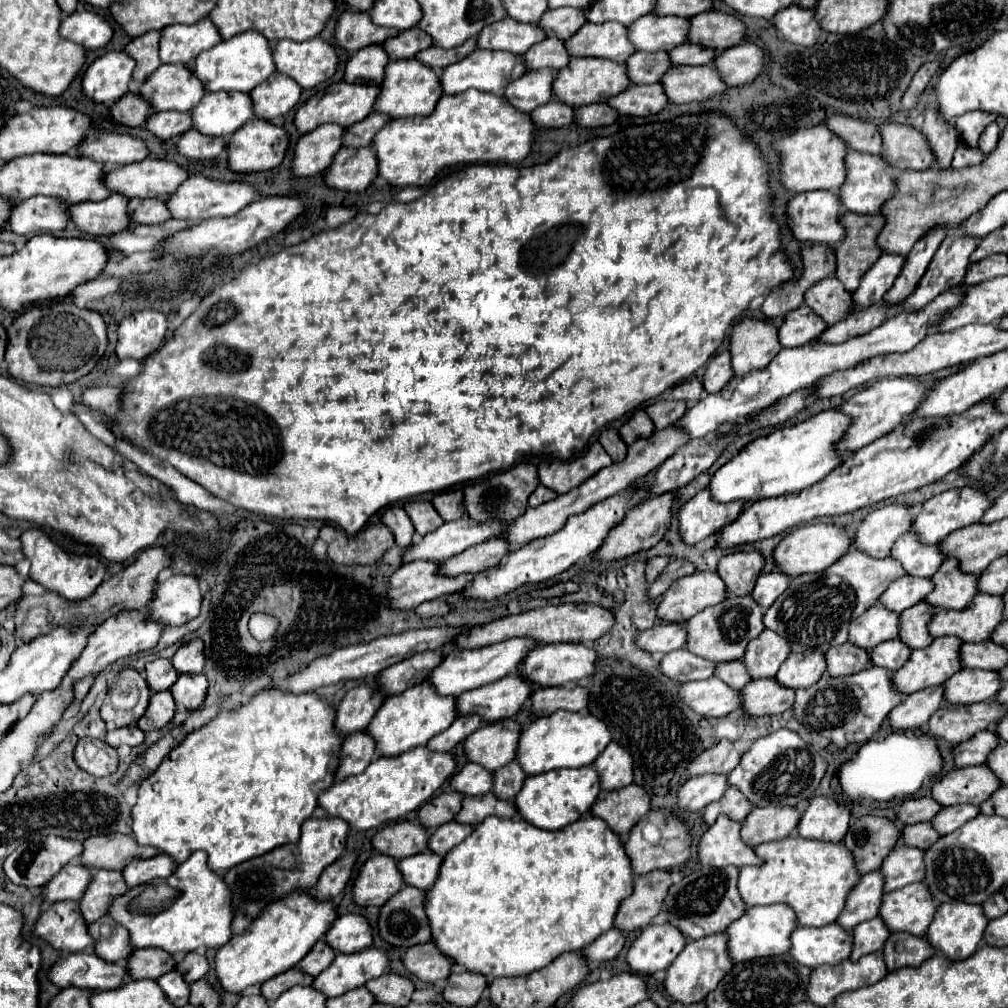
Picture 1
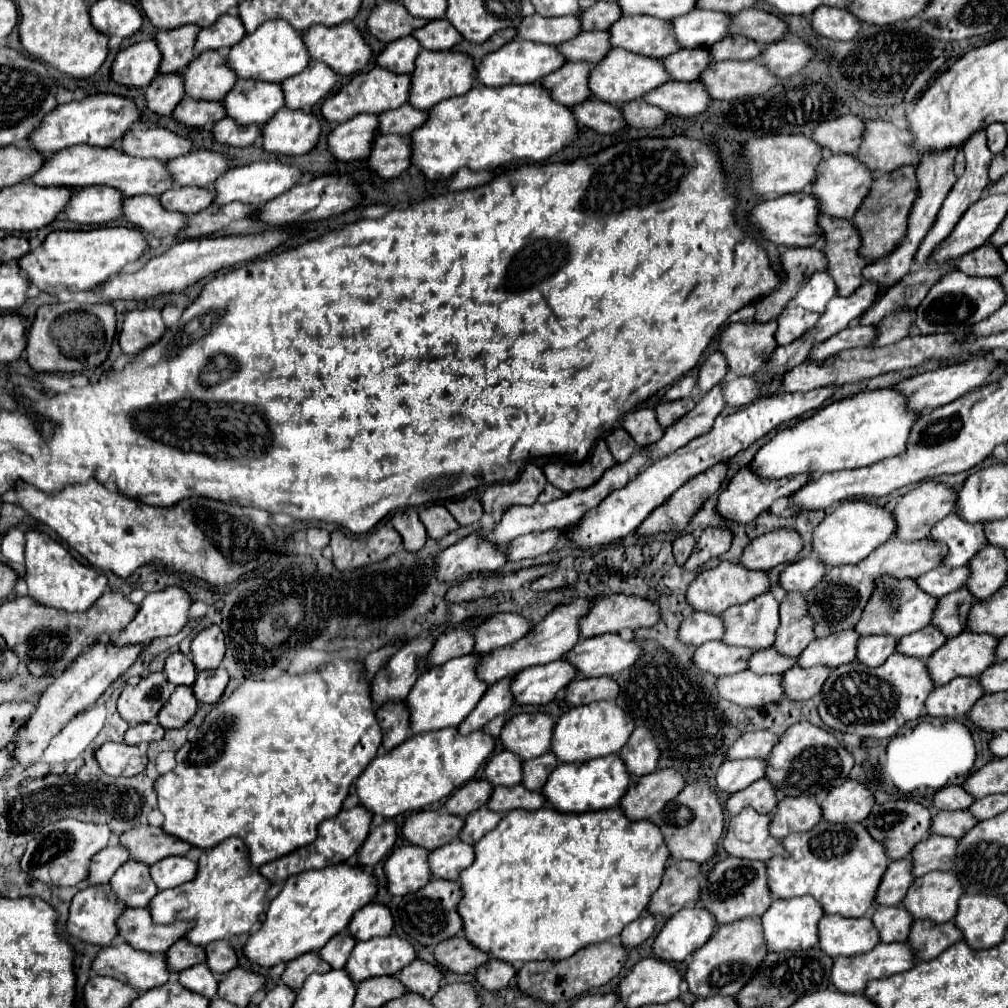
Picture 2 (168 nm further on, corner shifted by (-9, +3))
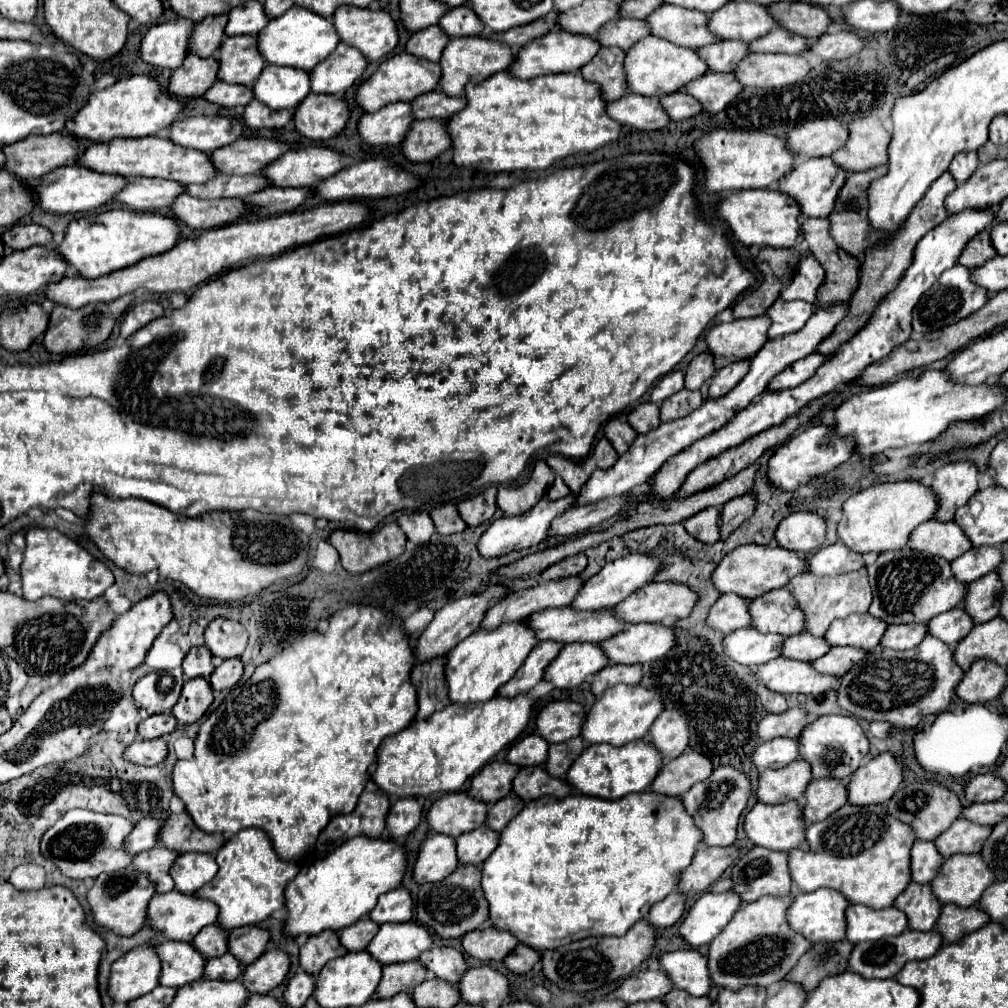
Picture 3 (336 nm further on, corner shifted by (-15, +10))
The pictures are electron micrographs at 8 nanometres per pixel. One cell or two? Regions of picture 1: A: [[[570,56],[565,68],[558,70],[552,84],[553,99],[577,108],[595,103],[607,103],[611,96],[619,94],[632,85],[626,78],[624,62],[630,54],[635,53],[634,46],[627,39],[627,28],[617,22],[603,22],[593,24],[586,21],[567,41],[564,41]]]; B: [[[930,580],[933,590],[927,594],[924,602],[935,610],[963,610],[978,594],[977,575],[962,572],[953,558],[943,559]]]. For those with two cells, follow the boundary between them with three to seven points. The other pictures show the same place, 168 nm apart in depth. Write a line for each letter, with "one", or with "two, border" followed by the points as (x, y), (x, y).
A: two, border (570, 57), (602, 57), (623, 64)
B: one

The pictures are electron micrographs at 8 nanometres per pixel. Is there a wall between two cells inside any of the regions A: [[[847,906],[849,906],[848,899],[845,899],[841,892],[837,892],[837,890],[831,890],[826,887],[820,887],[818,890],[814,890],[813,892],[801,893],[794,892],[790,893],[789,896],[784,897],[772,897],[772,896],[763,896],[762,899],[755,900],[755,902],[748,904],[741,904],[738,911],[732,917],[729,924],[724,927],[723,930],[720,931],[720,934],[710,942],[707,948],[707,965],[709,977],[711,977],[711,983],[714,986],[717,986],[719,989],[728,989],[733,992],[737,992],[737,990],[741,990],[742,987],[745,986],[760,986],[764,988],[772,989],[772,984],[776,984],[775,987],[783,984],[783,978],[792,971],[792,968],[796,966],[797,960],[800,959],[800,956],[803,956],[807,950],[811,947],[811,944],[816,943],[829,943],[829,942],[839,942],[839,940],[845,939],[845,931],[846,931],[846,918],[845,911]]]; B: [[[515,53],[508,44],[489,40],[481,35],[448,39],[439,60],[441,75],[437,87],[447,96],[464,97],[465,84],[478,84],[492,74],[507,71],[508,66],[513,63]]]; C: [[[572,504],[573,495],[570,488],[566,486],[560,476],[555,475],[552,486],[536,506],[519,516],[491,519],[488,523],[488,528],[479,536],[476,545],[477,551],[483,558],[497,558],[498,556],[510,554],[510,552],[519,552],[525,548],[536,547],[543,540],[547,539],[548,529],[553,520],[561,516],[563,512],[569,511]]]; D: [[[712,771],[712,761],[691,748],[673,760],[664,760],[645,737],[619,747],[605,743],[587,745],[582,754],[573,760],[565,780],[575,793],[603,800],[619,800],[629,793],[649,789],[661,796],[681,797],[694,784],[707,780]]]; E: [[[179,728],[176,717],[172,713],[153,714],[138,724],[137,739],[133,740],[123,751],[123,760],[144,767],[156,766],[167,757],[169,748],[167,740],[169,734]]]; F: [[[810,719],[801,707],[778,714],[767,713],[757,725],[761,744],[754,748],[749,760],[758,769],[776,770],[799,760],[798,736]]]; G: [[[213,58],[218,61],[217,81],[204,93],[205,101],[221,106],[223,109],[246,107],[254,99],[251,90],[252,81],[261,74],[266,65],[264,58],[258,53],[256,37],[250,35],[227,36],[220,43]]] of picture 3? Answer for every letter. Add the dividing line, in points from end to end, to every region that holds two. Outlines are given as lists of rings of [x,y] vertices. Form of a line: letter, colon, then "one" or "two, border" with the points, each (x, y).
A: two, border (795, 894), (785, 911), (786, 921), (794, 931), (799, 932), (811, 943)
B: one
C: two, border (571, 494), (553, 500), (545, 497)
D: two, border (664, 760), (657, 774), (649, 788)
E: two, border (138, 738), (153, 739), (161, 736), (165, 738)
F: two, border (796, 739), (780, 736), (761, 742)
G: two, border (217, 81), (247, 84), (250, 86)

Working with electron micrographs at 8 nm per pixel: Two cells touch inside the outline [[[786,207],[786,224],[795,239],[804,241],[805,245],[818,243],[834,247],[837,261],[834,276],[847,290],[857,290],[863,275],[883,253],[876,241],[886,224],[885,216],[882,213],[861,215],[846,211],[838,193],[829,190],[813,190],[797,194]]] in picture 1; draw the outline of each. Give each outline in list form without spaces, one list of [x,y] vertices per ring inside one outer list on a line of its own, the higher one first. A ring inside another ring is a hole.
[[[829,190],[803,192],[803,194],[797,194],[795,198],[792,198],[786,207],[786,224],[792,231],[795,239],[804,241],[805,245],[818,243],[834,247],[839,242],[845,240],[846,228],[841,223],[841,217],[845,209],[838,193],[829,192]]]
[[[844,211],[841,223],[846,228],[845,240],[834,246],[837,261],[835,275],[847,290],[857,290],[863,275],[877,262],[883,250],[877,244],[877,238],[886,224],[886,218],[882,213],[874,215],[854,214],[854,212]]]

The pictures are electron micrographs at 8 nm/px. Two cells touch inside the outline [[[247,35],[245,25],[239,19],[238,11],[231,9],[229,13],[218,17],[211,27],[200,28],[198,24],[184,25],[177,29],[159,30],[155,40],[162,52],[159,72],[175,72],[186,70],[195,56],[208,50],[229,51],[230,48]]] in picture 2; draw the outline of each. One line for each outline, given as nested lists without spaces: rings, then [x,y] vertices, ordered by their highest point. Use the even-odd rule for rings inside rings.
[[[231,9],[229,13],[218,17],[217,21],[211,27],[201,28],[195,43],[195,56],[208,50],[229,51],[230,48],[247,35],[245,25],[239,19],[238,11]]]
[[[198,24],[184,25],[171,30],[159,30],[155,37],[162,52],[159,72],[186,70],[195,58],[195,43],[200,31]]]

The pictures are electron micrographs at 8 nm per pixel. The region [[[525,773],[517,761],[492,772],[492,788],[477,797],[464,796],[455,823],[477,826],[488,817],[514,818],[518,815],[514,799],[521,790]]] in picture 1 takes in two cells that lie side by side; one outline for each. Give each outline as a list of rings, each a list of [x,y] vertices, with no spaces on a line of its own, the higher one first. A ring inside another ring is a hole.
[[[511,761],[509,764],[492,772],[492,794],[498,800],[514,802],[517,793],[521,790],[525,773],[518,765],[517,761]]]
[[[492,792],[477,797],[464,796],[455,823],[477,826],[488,817],[514,818],[518,815],[514,802],[498,800]]]

